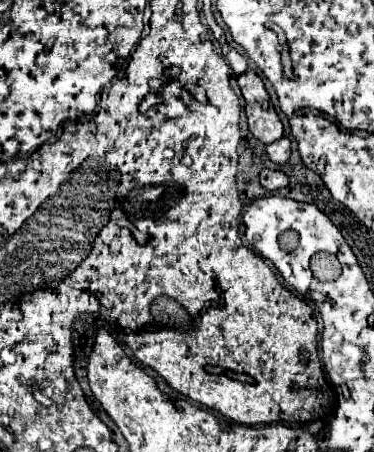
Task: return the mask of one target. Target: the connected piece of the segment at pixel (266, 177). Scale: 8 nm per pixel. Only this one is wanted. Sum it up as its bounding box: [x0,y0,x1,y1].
[261,169,287,191]

